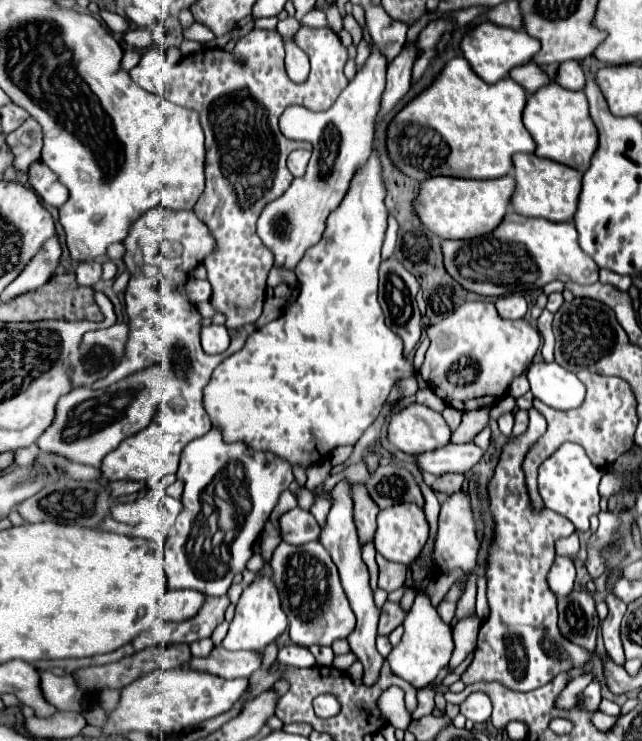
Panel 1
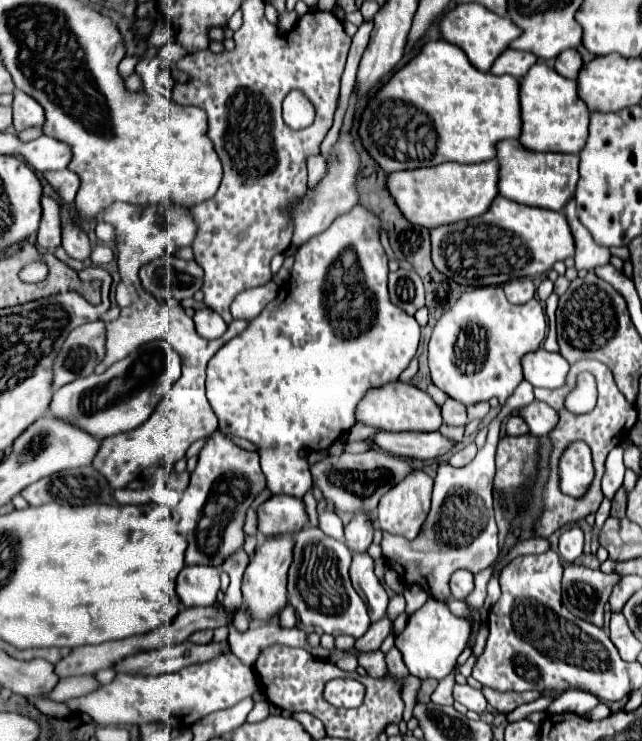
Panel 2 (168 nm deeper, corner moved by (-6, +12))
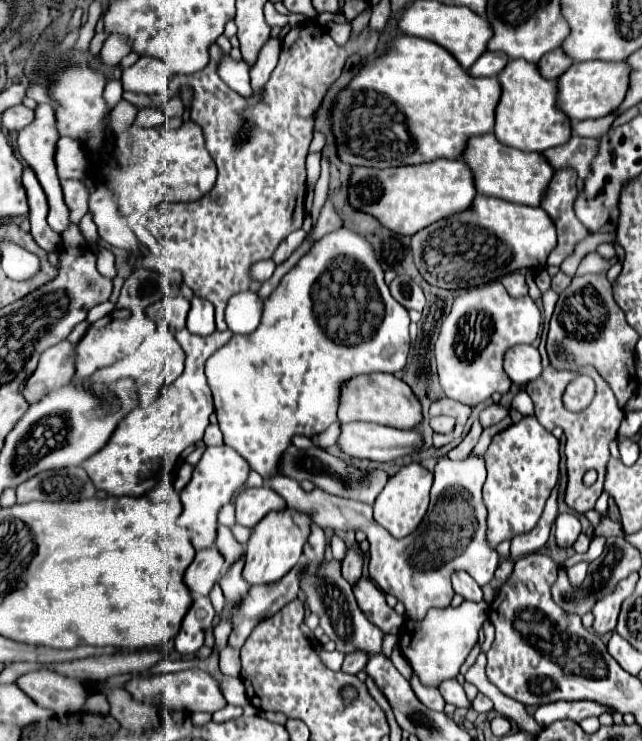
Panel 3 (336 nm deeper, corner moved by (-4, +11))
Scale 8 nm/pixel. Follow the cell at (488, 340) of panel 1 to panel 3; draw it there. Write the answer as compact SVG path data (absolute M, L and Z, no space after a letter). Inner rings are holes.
M500 281L474 287L454 299L450 315L439 323L434 356L440 387L446 397L464 405L478 405L492 397L492 393L506 393L512 387L504 371L504 355L514 345L534 343L540 335L542 313L538 305L526 295L512 299Z

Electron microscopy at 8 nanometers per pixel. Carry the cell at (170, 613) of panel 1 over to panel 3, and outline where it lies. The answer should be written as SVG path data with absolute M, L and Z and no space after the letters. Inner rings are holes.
M216 547L198 551L194 561L184 573L184 583L192 595L208 595L222 567L224 567L224 557L218 553Z

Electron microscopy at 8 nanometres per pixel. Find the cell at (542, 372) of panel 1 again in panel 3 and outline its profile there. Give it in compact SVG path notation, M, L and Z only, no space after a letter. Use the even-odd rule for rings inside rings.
M516 345L506 353L506 373L516 385L526 385L542 375L542 359L536 347L532 345Z

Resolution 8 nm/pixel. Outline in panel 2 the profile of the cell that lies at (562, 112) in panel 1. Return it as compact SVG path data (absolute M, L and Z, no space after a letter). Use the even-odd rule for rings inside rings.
M536 62L524 78L520 78L520 144L534 152L568 152L578 154L588 138L590 112L578 98L576 82L560 76L554 68Z

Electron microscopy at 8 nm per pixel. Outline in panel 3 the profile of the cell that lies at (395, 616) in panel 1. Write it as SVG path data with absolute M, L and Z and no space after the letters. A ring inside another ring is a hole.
M354 651L354 653L350 653L350 655L346 655L346 659L344 659L344 665L342 665L342 671L346 671L346 673L358 673L358 671L362 671L364 667L366 667L366 663L368 663L368 653L366 651Z

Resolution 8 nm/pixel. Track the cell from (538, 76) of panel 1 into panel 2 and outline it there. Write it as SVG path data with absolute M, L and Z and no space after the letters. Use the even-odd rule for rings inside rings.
M510 50L504 52L504 56L500 56L500 60L496 60L496 64L492 64L492 72L490 74L510 74L510 76L524 76L530 66L536 64L536 56L532 56L530 52L520 52L520 50Z

